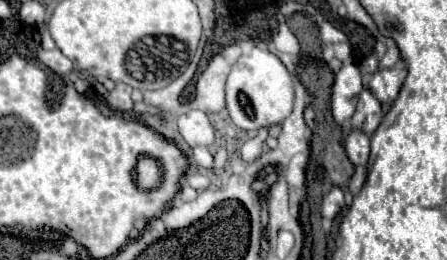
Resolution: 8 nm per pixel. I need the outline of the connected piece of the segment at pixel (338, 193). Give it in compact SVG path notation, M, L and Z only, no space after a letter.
M333 187L333 189L325 195L325 199L323 199L323 203L321 203L321 215L323 215L325 219L333 219L333 217L341 211L343 205L345 205L343 191L341 191L339 187Z

